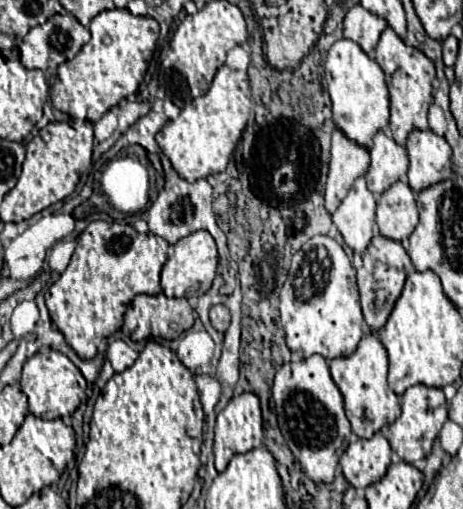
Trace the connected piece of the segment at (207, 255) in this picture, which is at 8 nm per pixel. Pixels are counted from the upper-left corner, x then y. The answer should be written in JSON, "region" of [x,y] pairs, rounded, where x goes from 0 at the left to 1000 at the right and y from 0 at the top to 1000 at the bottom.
{"region":[[[432,452],[428,460],[410,460],[410,468],[393,468],[393,475],[376,483],[376,503],[363,507],[363,515],[350,527],[346,540],[350,574],[367,585],[436,582],[454,570],[458,550],[467,542],[467,527],[471,527],[471,495],[462,483],[462,468],[454,468],[454,460],[445,460],[441,452]]]}

